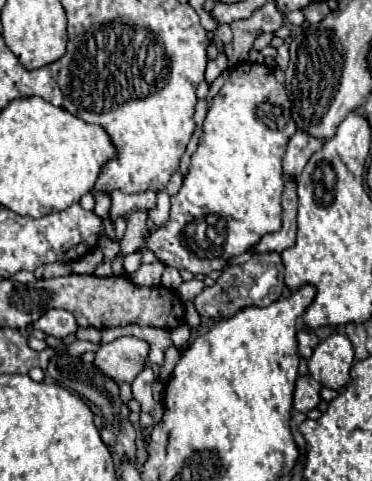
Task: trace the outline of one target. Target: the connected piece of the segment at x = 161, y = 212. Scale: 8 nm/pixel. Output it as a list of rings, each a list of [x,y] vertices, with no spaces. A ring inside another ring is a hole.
[[[159,190],[157,192],[157,206],[149,212],[149,220],[147,220],[149,230],[159,228],[161,224],[165,224],[167,218],[169,218],[169,194],[167,194],[167,190]]]

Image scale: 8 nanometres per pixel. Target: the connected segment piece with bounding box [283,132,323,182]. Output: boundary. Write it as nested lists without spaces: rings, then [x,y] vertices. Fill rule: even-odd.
[[[297,132],[289,144],[287,144],[287,152],[283,158],[283,176],[287,182],[297,182],[305,164],[309,162],[309,158],[323,146],[321,140],[311,138],[305,132]]]

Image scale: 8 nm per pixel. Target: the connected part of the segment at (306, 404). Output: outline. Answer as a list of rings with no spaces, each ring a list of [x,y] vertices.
[[[309,374],[301,376],[297,380],[297,388],[295,388],[295,400],[293,400],[293,408],[307,414],[313,408],[317,408],[317,404],[321,402],[319,398],[319,390],[321,384],[317,384],[317,380],[313,380]]]

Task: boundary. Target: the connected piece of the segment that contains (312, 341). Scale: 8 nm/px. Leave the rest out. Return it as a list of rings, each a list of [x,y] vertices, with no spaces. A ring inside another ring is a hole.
[[[301,330],[297,334],[297,342],[299,342],[299,356],[309,360],[309,356],[313,354],[315,346],[319,344],[319,338],[313,334],[313,332],[307,332],[307,330]]]

